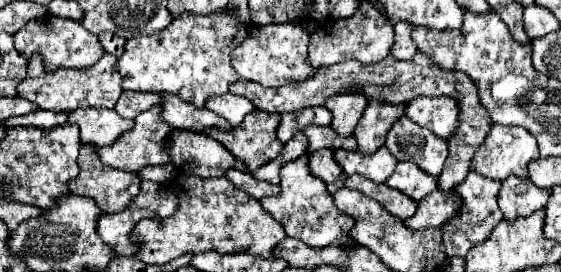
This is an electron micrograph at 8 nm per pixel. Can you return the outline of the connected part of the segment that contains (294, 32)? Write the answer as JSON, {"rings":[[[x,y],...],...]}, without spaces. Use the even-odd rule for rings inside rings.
{"rings":[[[295,23],[269,25],[269,27],[255,25],[249,29],[249,35],[255,37],[247,37],[247,41],[243,41],[237,49],[233,49],[235,53],[233,67],[245,79],[259,79],[259,83],[265,87],[279,87],[287,83],[305,81],[313,73],[313,67],[305,63],[307,45],[309,45],[309,31],[305,27]],[[273,53],[281,53],[281,55],[273,55]]]}

